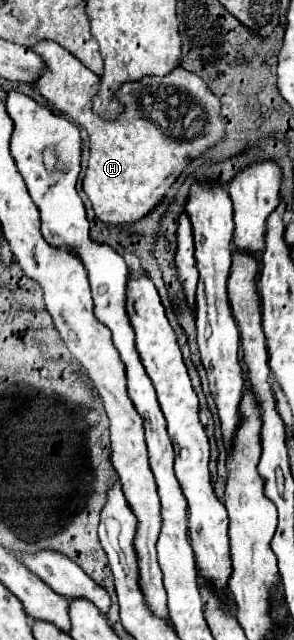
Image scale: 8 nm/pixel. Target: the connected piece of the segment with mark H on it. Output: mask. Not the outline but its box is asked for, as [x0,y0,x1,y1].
[32,41,226,223]

